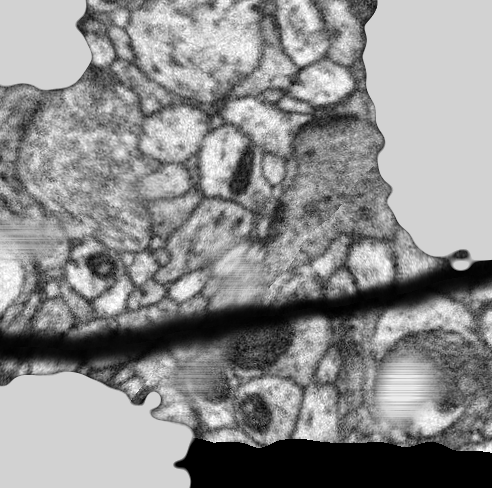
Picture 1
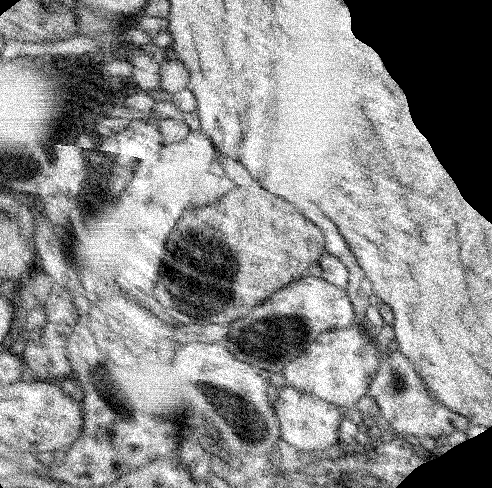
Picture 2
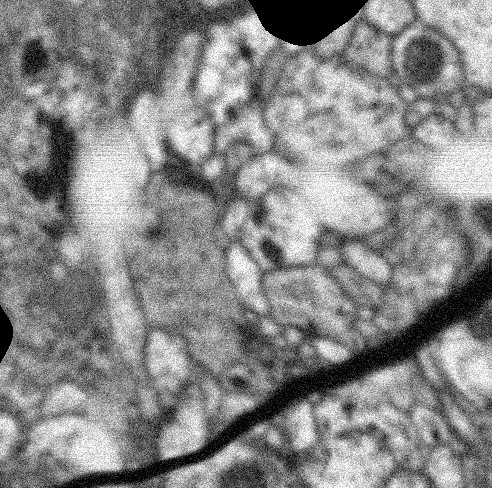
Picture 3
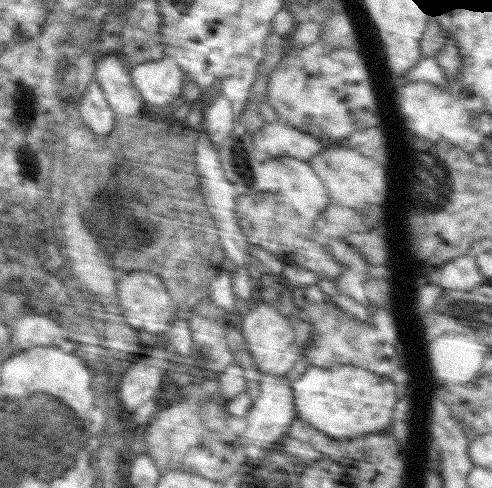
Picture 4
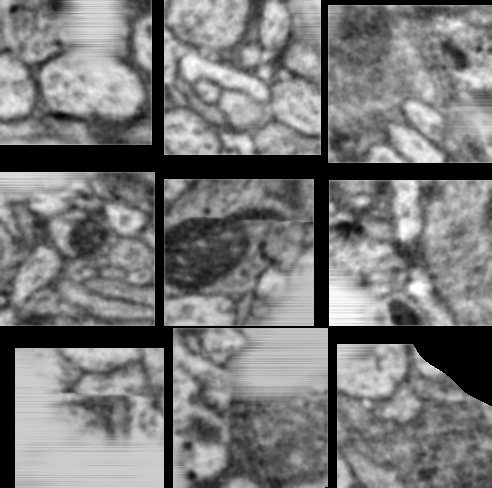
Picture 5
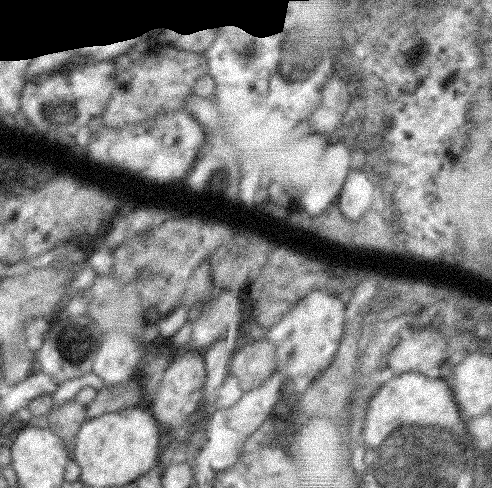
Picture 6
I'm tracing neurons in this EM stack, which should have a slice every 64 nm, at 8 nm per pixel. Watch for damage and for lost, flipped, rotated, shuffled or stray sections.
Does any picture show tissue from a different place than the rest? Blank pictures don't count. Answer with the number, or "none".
2

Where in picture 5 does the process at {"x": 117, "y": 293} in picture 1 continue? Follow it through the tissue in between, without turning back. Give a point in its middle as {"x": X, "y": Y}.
{"x": 46, "y": 203}

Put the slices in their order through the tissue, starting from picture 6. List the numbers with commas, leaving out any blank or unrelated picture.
6, 5, 4, 3, 1

